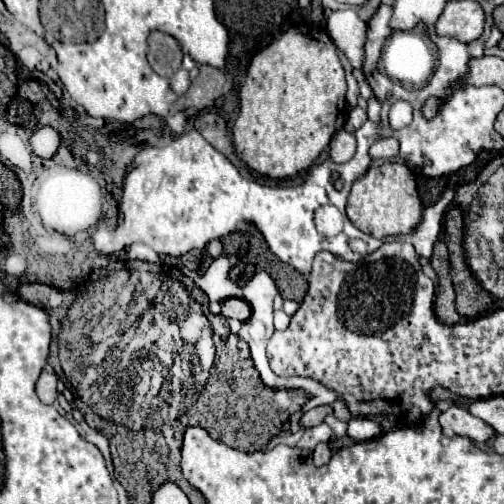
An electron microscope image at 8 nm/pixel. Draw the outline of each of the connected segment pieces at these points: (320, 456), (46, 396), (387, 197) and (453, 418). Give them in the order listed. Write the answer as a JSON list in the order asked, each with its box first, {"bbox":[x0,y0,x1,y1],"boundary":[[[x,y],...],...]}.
[{"bbox":[313,442,331,466],"boundary":[[[319,442],[317,448],[315,448],[315,452],[313,452],[313,456],[315,456],[315,464],[317,464],[317,466],[327,464],[327,460],[331,458],[331,448],[329,448],[329,444],[327,444],[327,442]]]},{"bbox":[37,370,57,404],"boundary":[[[43,370],[37,382],[37,396],[43,404],[53,404],[57,400],[57,376],[49,370]]]},{"bbox":[347,162,421,238],"boundary":[[[385,162],[379,168],[369,168],[367,174],[361,176],[351,188],[347,200],[347,216],[359,230],[375,238],[411,232],[421,220],[421,200],[417,196],[411,170],[405,164],[393,162]]]},{"bbox":[439,406,497,442],"boundary":[[[451,406],[439,416],[439,422],[443,426],[443,432],[449,436],[467,436],[473,442],[489,442],[497,436],[497,432],[485,424],[481,418],[469,414],[467,410],[459,406]]]}]

